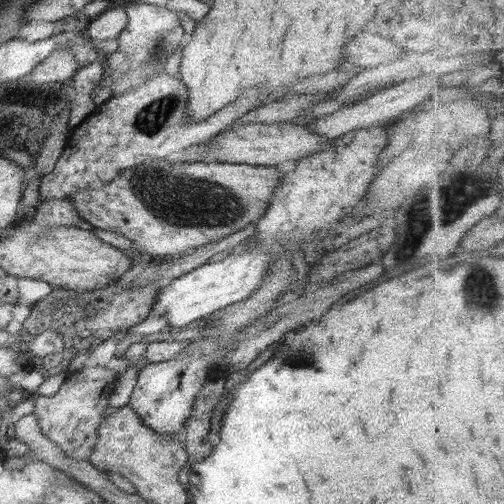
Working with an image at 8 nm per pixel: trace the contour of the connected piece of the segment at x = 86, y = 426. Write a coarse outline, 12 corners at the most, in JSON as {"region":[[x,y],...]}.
{"region":[[69,373],[54,396],[34,396],[41,432],[88,461],[118,374]]}

